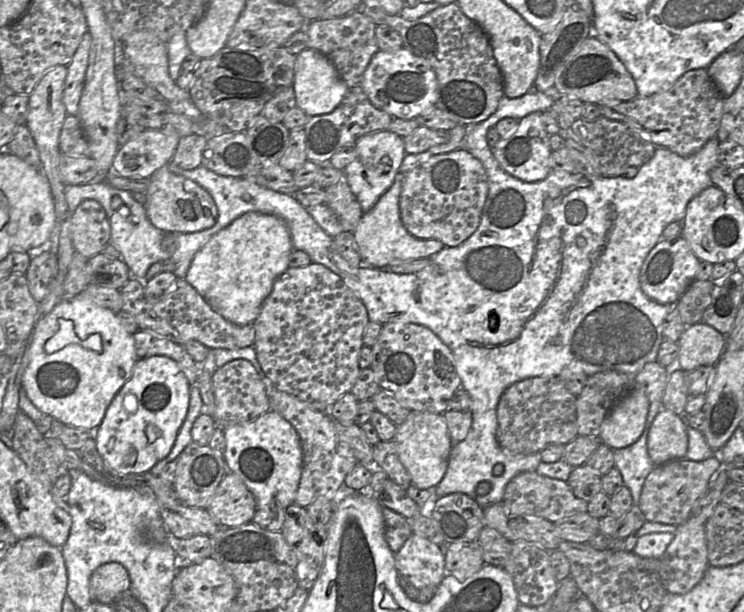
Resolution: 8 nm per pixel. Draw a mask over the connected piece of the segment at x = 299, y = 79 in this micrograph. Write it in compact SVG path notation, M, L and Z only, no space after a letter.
M309 48L296 56L293 87L296 106L309 117L332 112L348 90L333 63L322 53Z

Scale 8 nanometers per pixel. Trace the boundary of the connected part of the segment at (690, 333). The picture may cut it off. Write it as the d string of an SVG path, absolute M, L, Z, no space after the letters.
M698 322L687 326L677 343L676 366L687 373L700 366L715 366L726 349L726 336Z

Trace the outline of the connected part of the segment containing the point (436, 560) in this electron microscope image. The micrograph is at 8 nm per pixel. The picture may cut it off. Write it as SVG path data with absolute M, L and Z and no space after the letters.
M416 534L395 553L395 566L399 575L418 590L437 588L446 576L443 550L430 539Z

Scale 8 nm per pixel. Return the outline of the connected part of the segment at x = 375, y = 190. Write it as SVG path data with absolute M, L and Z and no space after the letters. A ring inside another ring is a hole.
M388 129L366 134L357 140L354 157L343 172L364 213L371 210L393 184L405 155L404 139Z

